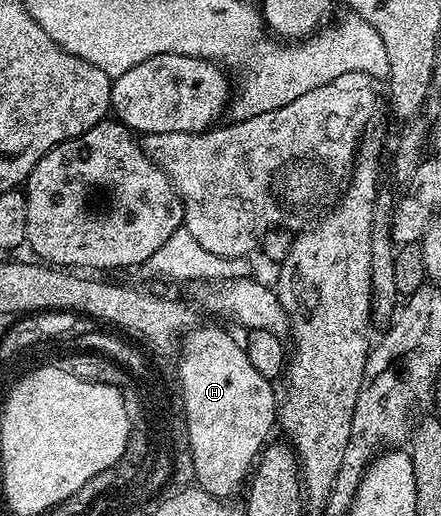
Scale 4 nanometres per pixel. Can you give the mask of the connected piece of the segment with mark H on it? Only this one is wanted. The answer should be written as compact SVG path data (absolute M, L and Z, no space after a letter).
M195 326L187 331L187 340L184 343L184 354L179 358L179 372L182 375L183 388L186 390L186 402L190 416L190 434L194 445L194 458L197 460L198 472L193 479L196 481L197 487L202 488L208 494L219 498L230 498L230 495L237 490L238 487L247 483L248 477L252 472L252 465L257 461L261 451L266 447L271 439L270 431L275 431L276 417L280 411L279 401L274 400L274 387L271 381L264 378L264 374L260 374L260 370L256 370L256 366L252 366L252 362L248 362L248 354L245 347L241 343L238 344L225 332L222 328L201 328Z

